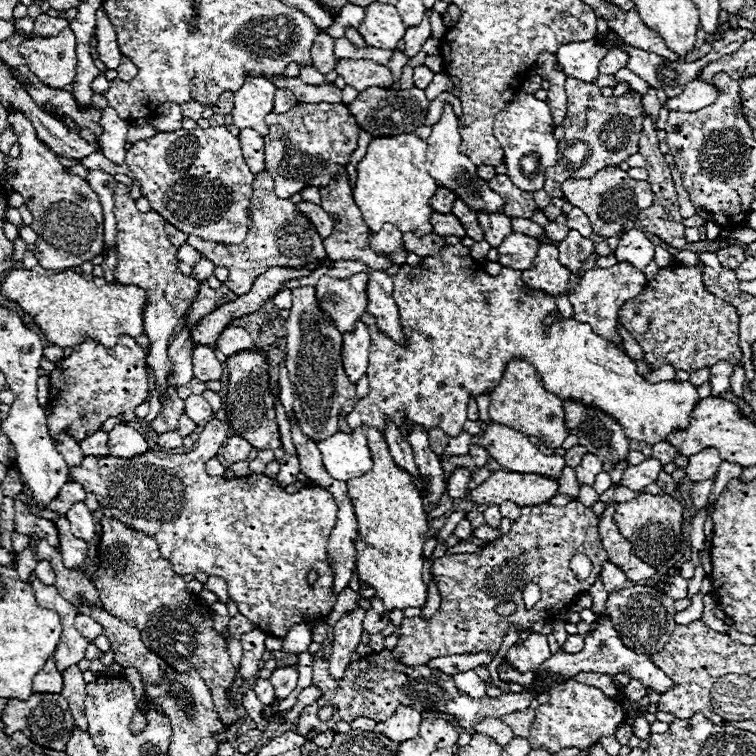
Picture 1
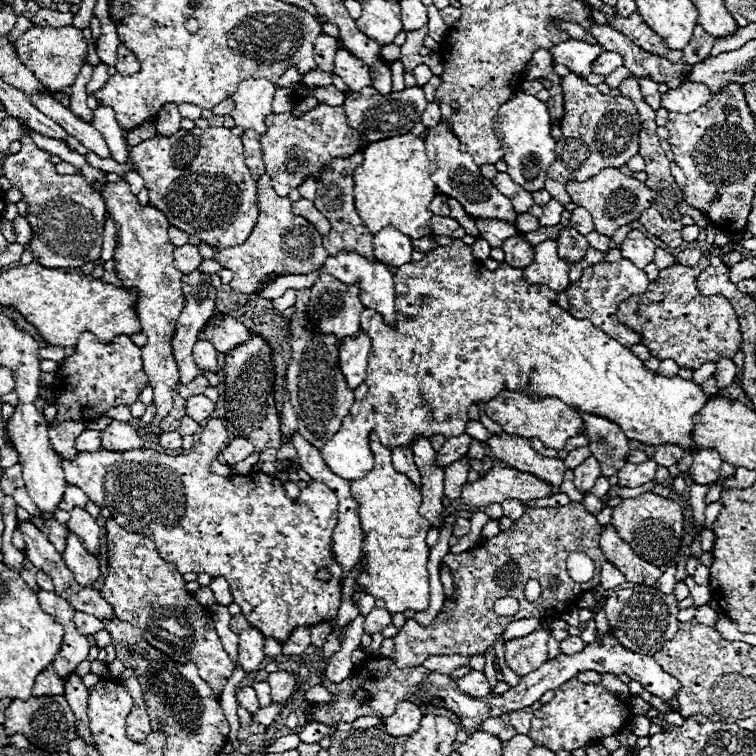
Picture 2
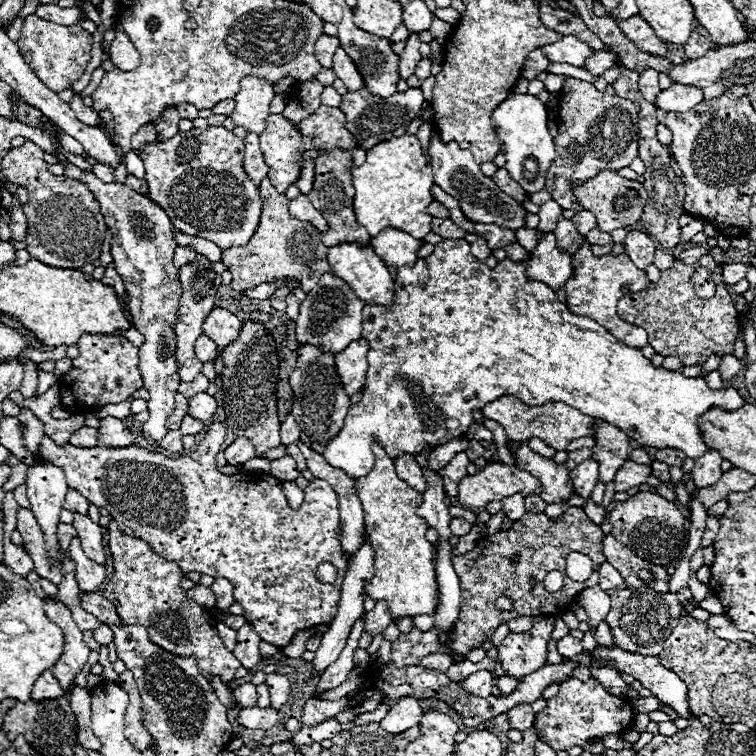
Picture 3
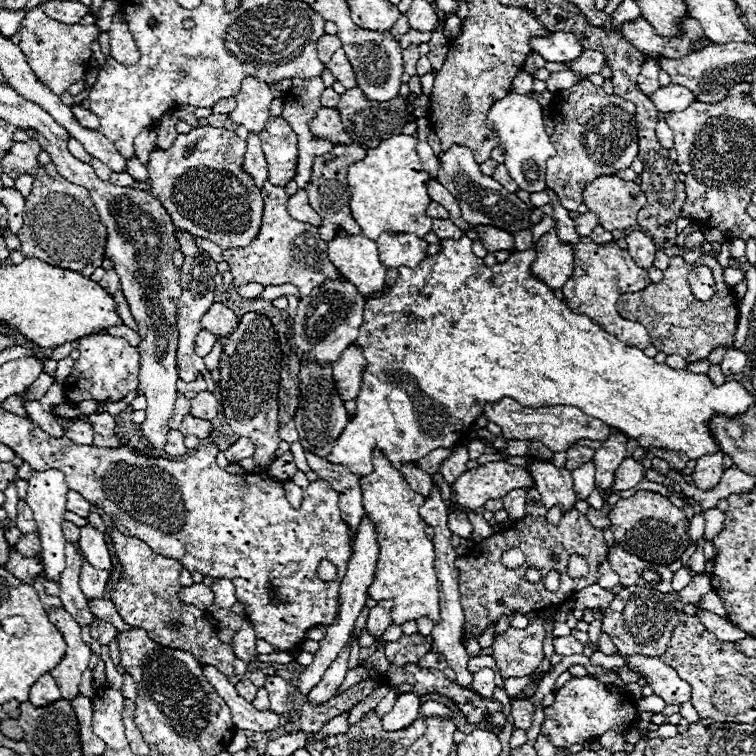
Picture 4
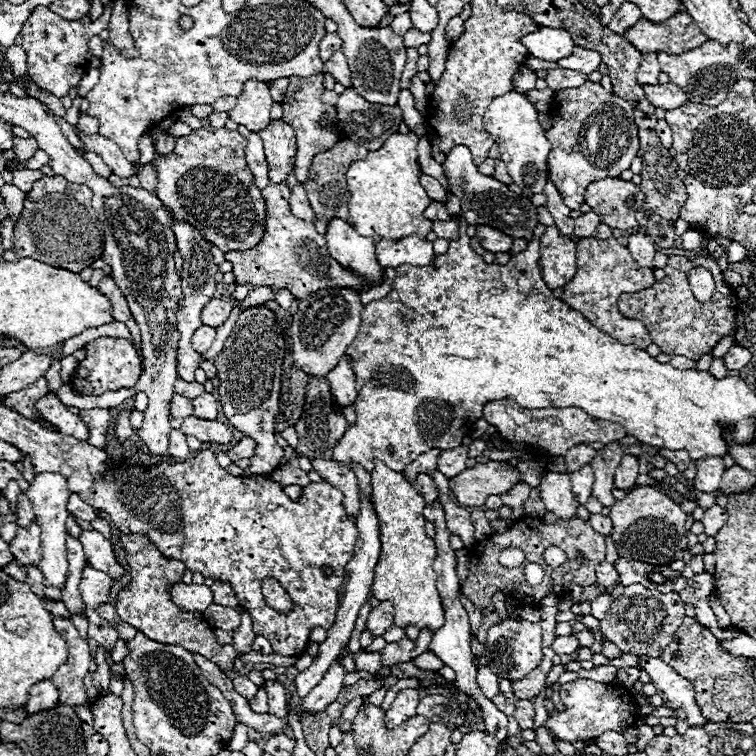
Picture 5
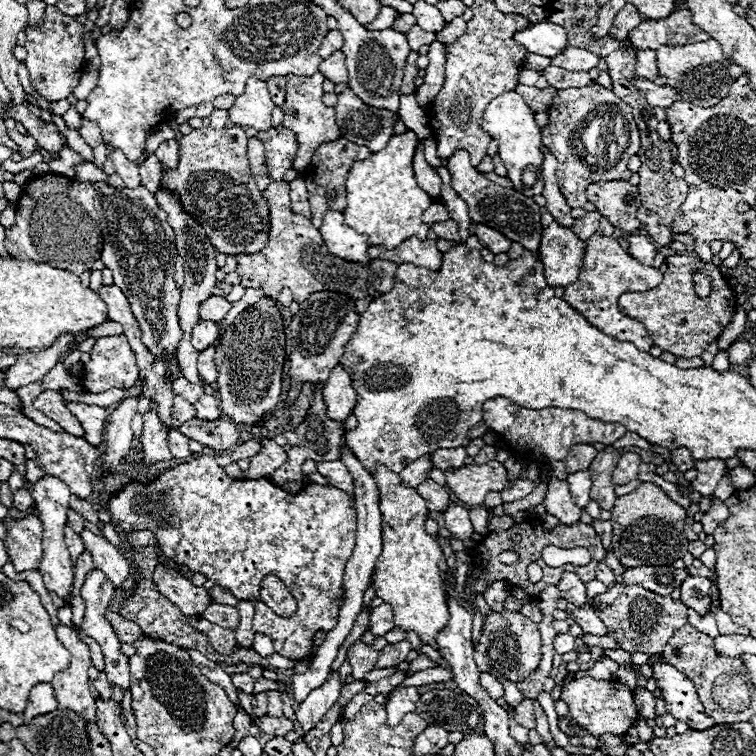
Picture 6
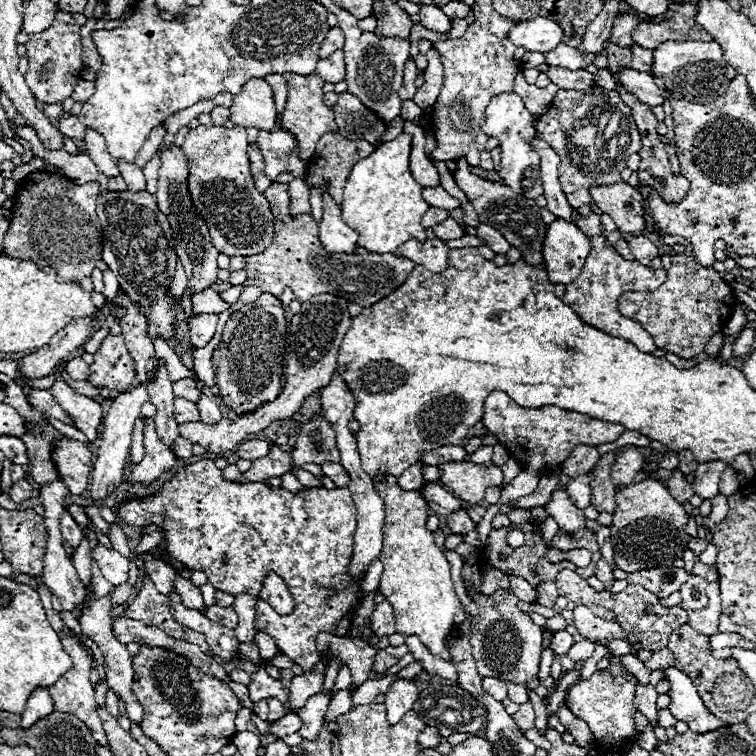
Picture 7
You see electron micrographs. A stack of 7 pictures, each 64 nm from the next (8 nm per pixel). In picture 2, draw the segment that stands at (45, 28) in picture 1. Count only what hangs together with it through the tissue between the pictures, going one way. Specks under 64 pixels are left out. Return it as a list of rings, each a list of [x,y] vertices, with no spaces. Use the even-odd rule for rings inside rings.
[[[40,8],[32,18],[32,22],[40,26],[70,26],[72,20],[74,20],[72,12],[58,12],[50,8]]]

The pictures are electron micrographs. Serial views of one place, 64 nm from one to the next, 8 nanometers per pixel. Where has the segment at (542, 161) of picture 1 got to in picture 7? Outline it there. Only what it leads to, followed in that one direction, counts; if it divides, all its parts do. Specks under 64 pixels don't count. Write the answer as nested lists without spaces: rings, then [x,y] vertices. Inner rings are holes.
[[[502,92],[490,98],[484,120],[482,120],[482,130],[488,136],[496,136],[502,146],[502,170],[498,172],[504,180],[504,184],[518,194],[524,194],[528,198],[536,198],[542,194],[542,180],[540,180],[540,158],[534,152],[534,148],[528,144],[534,136],[534,116],[524,108],[524,102],[518,94],[514,92]]]

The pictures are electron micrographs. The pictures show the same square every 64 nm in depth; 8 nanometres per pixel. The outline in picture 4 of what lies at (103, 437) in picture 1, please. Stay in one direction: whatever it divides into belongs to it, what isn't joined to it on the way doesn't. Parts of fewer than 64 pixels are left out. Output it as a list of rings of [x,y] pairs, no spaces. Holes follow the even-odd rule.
[[[60,418],[60,422],[64,426],[64,434],[68,438],[72,438],[72,442],[86,444],[86,446],[92,444],[94,430],[92,430],[92,426],[88,422],[84,422],[80,418]]]

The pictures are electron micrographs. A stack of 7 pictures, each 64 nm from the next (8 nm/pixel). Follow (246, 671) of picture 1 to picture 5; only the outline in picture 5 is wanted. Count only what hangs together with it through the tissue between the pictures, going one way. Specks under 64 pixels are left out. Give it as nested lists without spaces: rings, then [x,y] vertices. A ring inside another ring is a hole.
[[[242,608],[240,616],[242,616],[242,622],[234,630],[234,646],[236,646],[236,650],[240,654],[246,654],[246,652],[252,650],[252,642],[254,642],[256,634],[252,630],[252,616],[250,616],[250,612],[246,608]]]

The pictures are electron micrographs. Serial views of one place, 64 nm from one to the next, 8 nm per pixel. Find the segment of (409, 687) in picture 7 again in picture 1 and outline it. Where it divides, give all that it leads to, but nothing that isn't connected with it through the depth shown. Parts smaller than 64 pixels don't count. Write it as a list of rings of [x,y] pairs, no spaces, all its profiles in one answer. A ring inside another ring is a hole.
[[[400,704],[394,716],[390,716],[386,722],[378,722],[374,730],[378,734],[392,738],[394,742],[404,742],[408,738],[416,738],[420,730],[420,722],[422,722],[422,714],[418,710]]]

